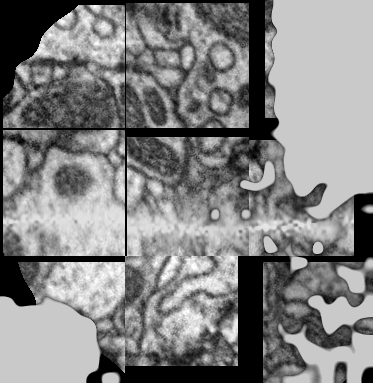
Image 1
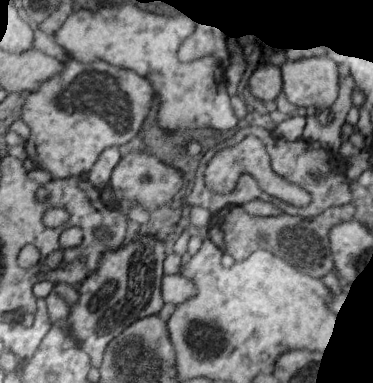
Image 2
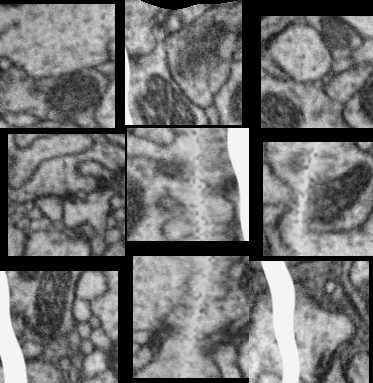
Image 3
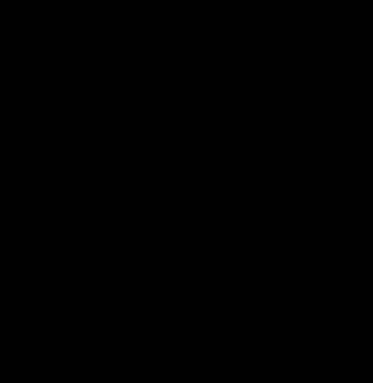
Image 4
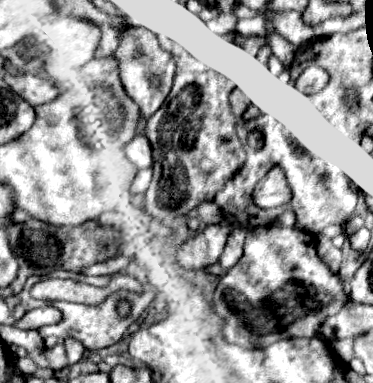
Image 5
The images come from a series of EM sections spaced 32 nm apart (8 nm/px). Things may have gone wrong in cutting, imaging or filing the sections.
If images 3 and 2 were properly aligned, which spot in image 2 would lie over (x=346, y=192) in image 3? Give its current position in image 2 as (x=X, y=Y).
(x=116, y=107)

